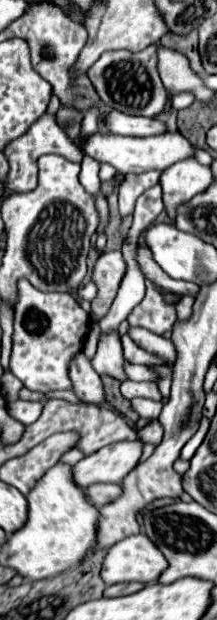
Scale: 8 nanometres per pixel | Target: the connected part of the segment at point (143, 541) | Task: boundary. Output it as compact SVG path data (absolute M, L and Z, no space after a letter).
M140 532L116 542L108 550L100 576L106 584L154 584L162 576L164 568L168 568L168 560L162 556L156 544L152 544L152 540Z

